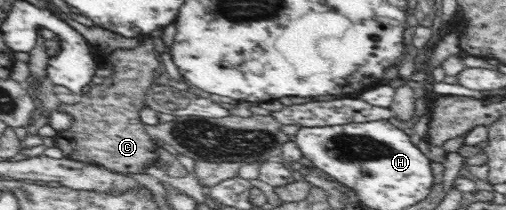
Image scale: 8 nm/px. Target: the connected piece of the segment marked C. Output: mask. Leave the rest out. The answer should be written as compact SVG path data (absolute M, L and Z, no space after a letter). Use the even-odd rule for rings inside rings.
M141 44L134 49L116 49L110 54L113 84L108 87L95 84L88 92L81 93L77 105L69 104L69 109L73 109L73 125L54 137L55 146L61 149L64 157L120 173L143 173L143 168L147 169L159 159L157 146L151 142L139 119L139 107L145 105L143 98L153 88L154 72L160 66L151 53Z

